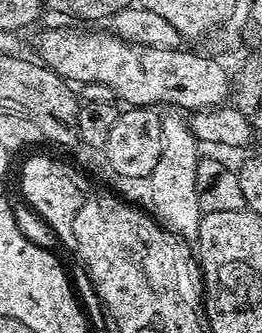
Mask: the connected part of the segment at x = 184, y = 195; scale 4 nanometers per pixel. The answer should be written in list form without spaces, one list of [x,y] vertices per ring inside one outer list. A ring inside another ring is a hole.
[[[169,114],[163,116],[163,149],[161,158],[157,158],[157,166],[153,166],[149,177],[153,186],[149,208],[159,225],[183,242],[197,240],[198,226],[201,225],[204,213],[195,182],[196,166],[201,159],[199,148],[201,149],[200,141],[191,133],[186,119]]]

